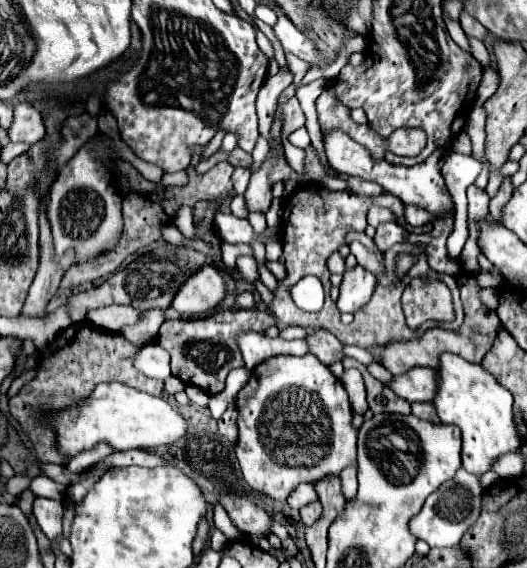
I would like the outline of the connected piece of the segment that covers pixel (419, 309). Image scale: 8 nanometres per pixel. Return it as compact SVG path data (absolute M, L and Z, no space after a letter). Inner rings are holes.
M413 278L411 284L403 292L403 312L407 316L407 324L417 328L425 320L449 322L453 320L453 302L451 292L441 280L423 280Z

